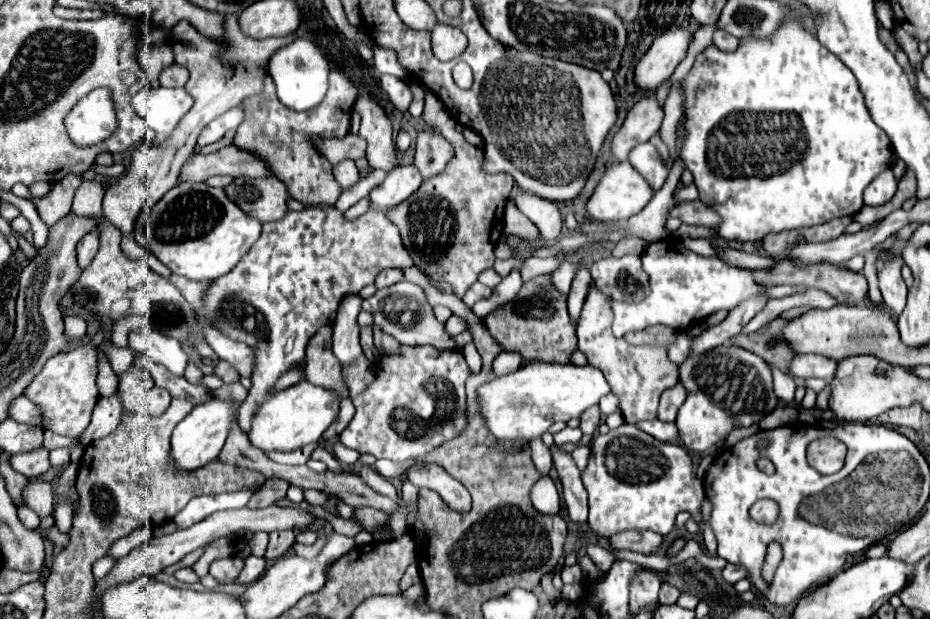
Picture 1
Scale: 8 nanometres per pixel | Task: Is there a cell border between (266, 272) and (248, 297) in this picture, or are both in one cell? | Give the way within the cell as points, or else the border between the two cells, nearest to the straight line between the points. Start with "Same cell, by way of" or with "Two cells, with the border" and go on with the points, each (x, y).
Same cell, by way of (254, 283)

